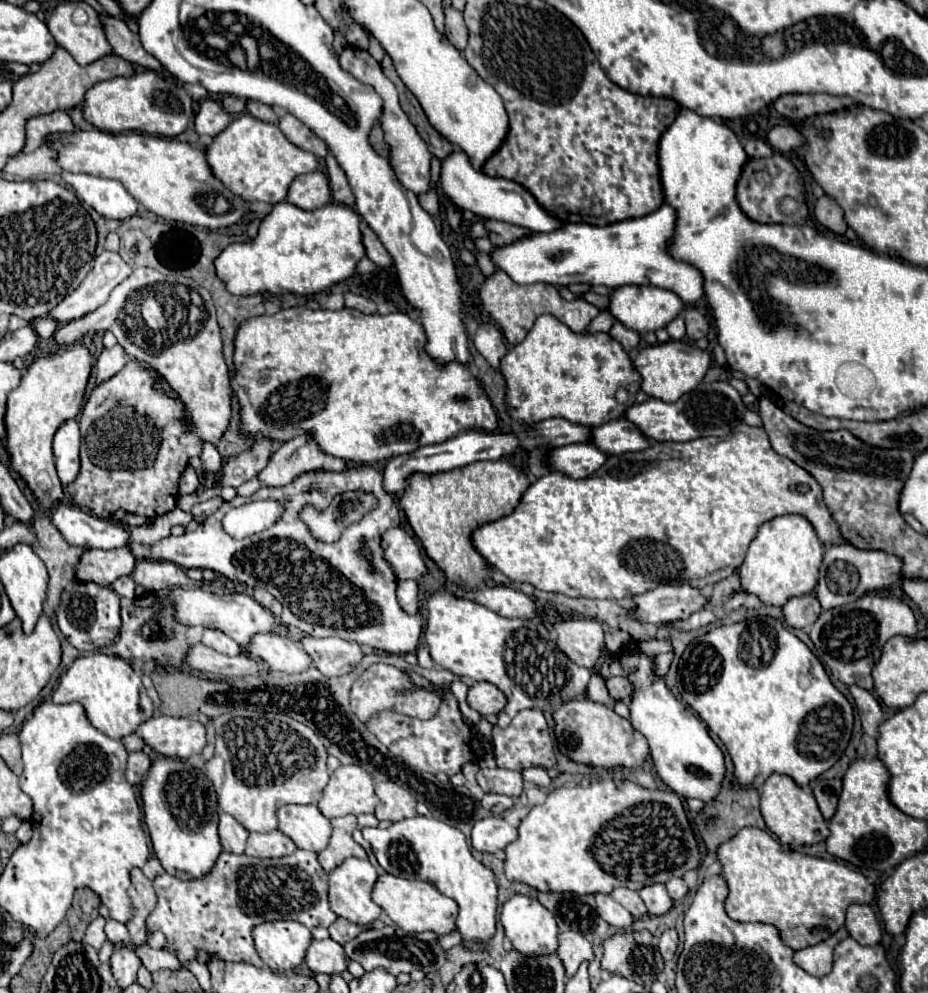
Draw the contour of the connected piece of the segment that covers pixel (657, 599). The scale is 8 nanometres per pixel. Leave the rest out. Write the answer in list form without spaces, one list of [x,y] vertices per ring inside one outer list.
[[[688,584],[676,586],[658,586],[644,594],[632,596],[634,608],[630,616],[640,624],[656,624],[668,626],[678,620],[690,618],[690,614],[706,608],[708,596],[704,596],[698,588]]]

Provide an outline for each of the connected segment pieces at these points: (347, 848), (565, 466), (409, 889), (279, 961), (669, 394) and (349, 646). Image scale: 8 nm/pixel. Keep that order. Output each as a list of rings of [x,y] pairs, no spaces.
[[[356,816],[332,818],[330,822],[332,822],[330,844],[318,854],[318,860],[320,860],[322,868],[326,868],[326,872],[332,872],[338,864],[342,864],[342,860],[346,860],[350,856],[366,858],[366,852],[362,850],[362,846],[358,846],[352,838],[354,828],[358,826]]]
[[[592,442],[570,444],[552,450],[550,466],[552,470],[558,470],[570,478],[586,478],[594,474],[606,462],[606,458],[608,454],[604,454]]]
[[[382,874],[378,878],[378,884],[374,884],[372,892],[376,904],[382,906],[382,910],[392,918],[394,924],[398,924],[404,932],[436,932],[436,934],[452,934],[456,932],[456,914],[458,904],[438,892],[438,888],[430,882],[420,880],[404,880],[390,874]]]
[[[294,920],[262,922],[252,928],[252,938],[260,958],[274,972],[300,966],[312,942],[310,930]]]
[[[670,340],[666,344],[646,346],[644,350],[640,350],[638,356],[634,358],[634,366],[640,372],[640,376],[644,378],[642,390],[648,396],[666,400],[666,402],[674,402],[682,394],[690,392],[692,388],[696,388],[702,382],[702,378],[706,376],[706,370],[710,368],[710,352],[698,350],[698,348],[690,346],[688,342]]]
[[[306,636],[302,646],[312,656],[314,666],[324,676],[344,676],[352,672],[362,660],[362,648],[356,642],[334,638],[312,638]]]

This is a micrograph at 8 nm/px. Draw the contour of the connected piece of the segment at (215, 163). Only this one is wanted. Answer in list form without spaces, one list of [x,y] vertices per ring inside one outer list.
[[[242,114],[232,120],[228,128],[214,138],[206,152],[214,176],[218,176],[226,188],[248,202],[260,200],[278,204],[286,198],[288,186],[296,176],[318,170],[318,158],[312,152],[306,152],[288,142],[276,124],[262,122],[250,114]]]

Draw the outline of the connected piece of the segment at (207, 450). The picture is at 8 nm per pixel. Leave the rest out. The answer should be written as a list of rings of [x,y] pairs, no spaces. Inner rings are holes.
[[[204,442],[204,452],[202,452],[200,460],[202,460],[202,466],[200,466],[198,474],[202,474],[202,476],[216,476],[218,468],[222,468],[222,458],[212,444]]]

